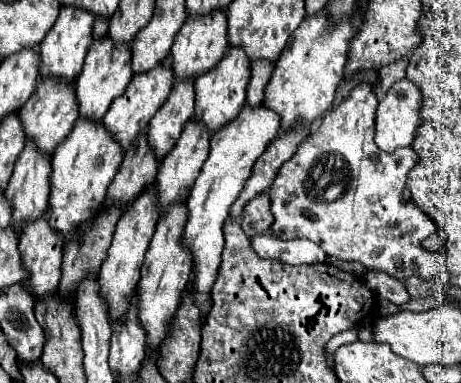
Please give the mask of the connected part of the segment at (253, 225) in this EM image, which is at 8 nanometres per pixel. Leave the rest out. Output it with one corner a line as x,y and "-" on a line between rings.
268,192
252,198
242,212
242,230
246,236
264,234
272,226
272,212
270,212
270,196

